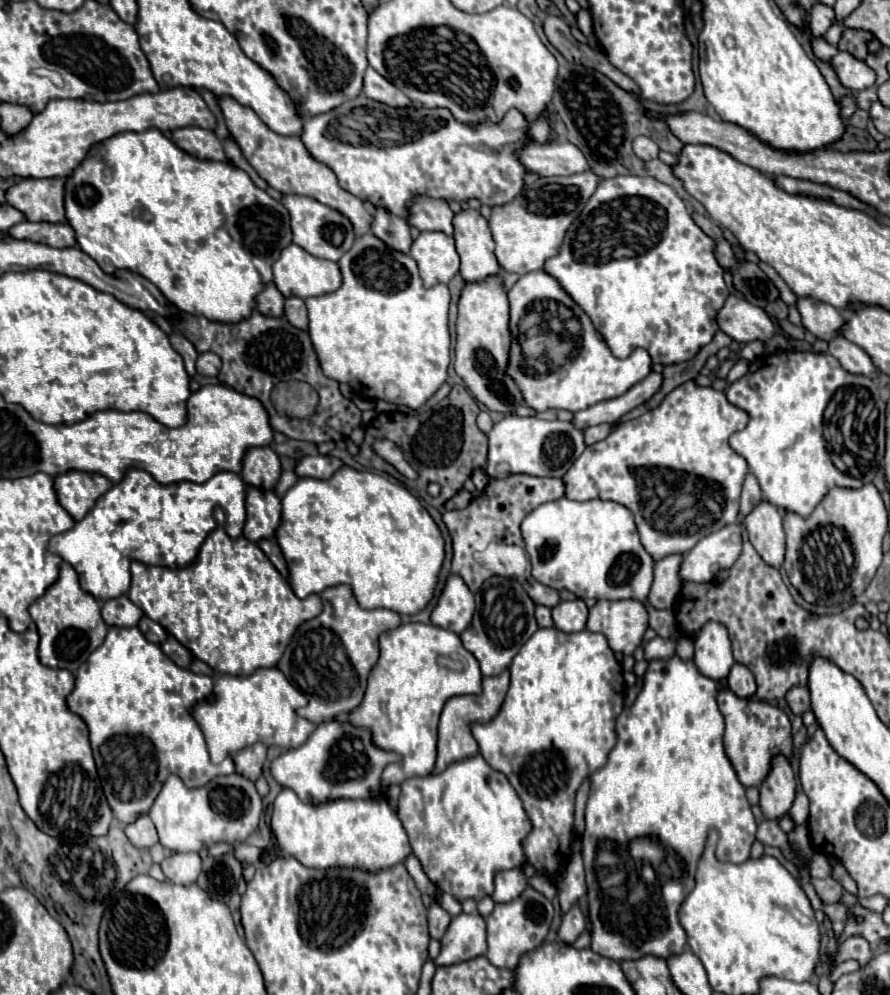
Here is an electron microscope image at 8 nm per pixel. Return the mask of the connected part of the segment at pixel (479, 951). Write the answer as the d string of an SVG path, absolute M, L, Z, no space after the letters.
M479 913L453 917L447 933L441 939L441 953L435 963L439 967L455 965L461 961L475 959L487 951L485 943L485 921Z

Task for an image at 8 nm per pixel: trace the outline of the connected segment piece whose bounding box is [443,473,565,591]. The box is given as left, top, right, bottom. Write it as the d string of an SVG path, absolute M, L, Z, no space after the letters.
M509 475L505 479L493 479L489 477L489 483L481 497L473 501L473 507L465 507L463 511L445 511L443 521L449 529L449 535L453 539L453 573L459 575L471 591L479 591L485 577L493 575L489 569L485 569L475 557L475 551L483 551L489 541L497 543L515 543L525 549L523 537L521 537L521 521L541 503L555 501L565 497L565 483L561 479L551 477L531 477L531 475Z

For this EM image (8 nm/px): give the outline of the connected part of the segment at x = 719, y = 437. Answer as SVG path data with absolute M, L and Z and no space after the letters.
M693 381L683 383L673 389L657 409L617 425L609 437L589 445L563 477L567 483L567 499L603 499L625 505L635 515L641 543L653 559L671 553L687 553L705 535L737 521L739 495L749 467L747 461L729 447L729 437L745 429L747 421L747 413L733 407L723 391L697 387Z

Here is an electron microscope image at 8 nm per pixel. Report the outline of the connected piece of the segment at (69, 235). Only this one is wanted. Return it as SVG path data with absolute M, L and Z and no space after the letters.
M23 221L15 227L9 229L9 235L13 239L25 239L33 243L43 243L49 247L65 249L65 247L75 247L75 231L69 225L63 223L33 223L33 221Z

